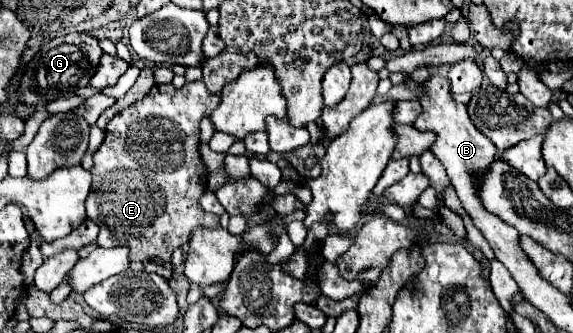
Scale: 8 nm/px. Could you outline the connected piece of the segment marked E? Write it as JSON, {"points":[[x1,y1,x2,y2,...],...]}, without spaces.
{"points":[[203,81,185,83,181,89,175,89,171,83,167,83,155,85,141,101,133,103,109,121,105,129,105,141,93,155,93,183,87,197,87,217,101,227,97,237,99,247,125,245,131,249,131,263,147,261,151,257,161,257,169,263,173,251,189,241,189,235,195,227,219,225,219,217,209,215,199,207,199,197,207,187,207,169,199,155,199,123,217,105,219,95,209,93]]}

